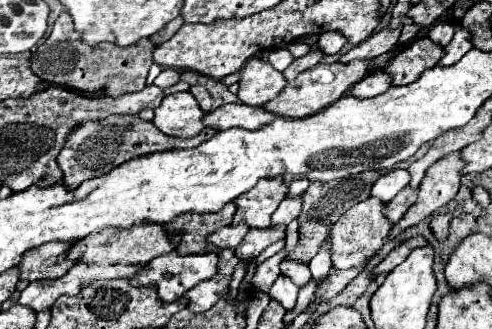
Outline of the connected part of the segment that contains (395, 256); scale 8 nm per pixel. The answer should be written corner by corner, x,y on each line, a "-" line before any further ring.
412,237
412,239
408,239
408,241
404,241
400,247
396,247
376,269
374,269
374,275
380,275
380,273
386,273
386,271
392,271
396,265
400,265
408,255
410,255
410,251
412,249
416,249
416,247
422,247
422,245
426,245
426,239
422,237
422,243
420,243
420,237

